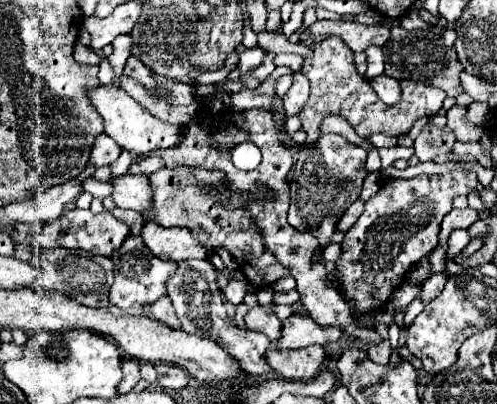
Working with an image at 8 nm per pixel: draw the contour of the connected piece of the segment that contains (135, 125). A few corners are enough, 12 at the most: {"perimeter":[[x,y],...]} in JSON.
{"perimeter":[[123,87],[87,97],[105,133],[133,161],[171,147],[179,127],[153,117]]}

